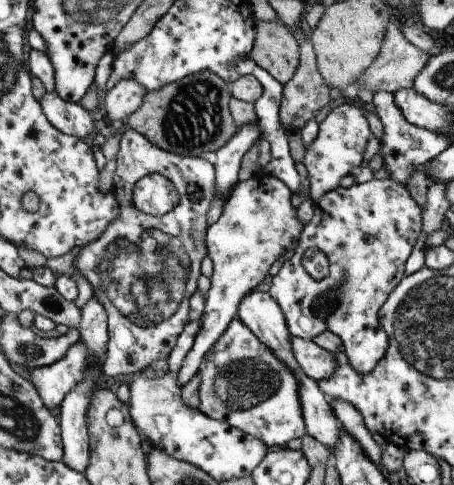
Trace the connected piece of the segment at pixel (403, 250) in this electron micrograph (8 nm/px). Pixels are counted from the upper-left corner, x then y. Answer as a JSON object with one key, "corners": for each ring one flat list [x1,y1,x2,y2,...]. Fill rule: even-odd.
{"corners":[[372,179,354,183,348,188,338,187,324,193,318,201,313,201,313,205,313,217,308,224,304,224,294,255,273,273,269,295,278,303,293,337,312,341,320,333,334,333,340,337,345,357,348,357,348,364,354,372,368,375,389,347,388,335,379,321,380,307,406,277,406,261,422,232,420,205,412,199,404,185,392,179],[308,249,319,249,328,259,328,276,320,281,312,278,302,266,301,258]]}

